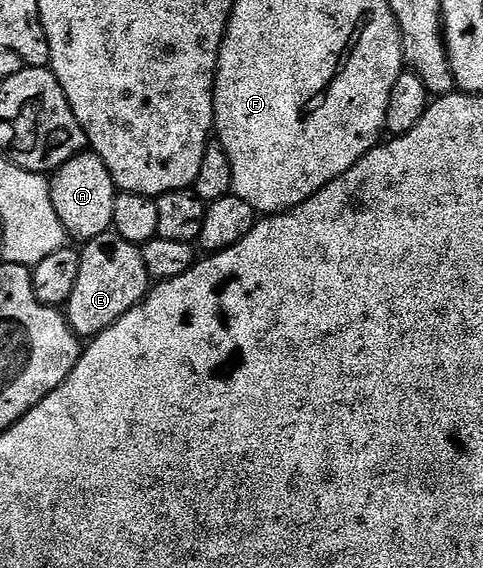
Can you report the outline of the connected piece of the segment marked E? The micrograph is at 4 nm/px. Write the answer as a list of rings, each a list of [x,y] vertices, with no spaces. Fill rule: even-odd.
[[[106,233],[88,240],[80,248],[79,277],[75,280],[75,289],[71,292],[63,314],[69,327],[82,340],[103,333],[119,317],[123,317],[135,305],[139,305],[151,290],[151,280],[138,244],[123,241],[116,233]]]

